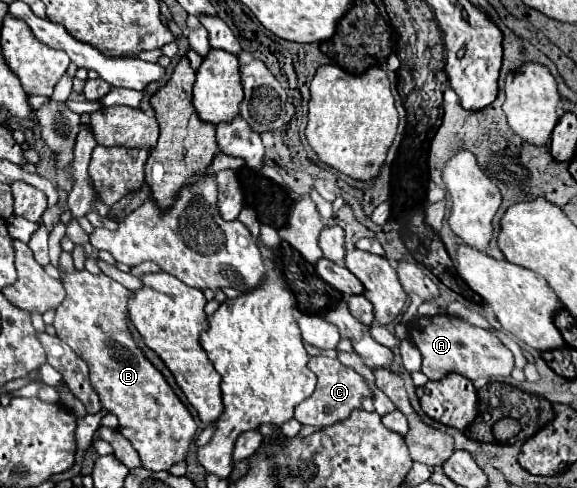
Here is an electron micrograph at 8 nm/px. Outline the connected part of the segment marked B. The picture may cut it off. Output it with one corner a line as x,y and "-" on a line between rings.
59,221
49,233
49,259
51,265
59,269
67,291
65,301
55,311
53,327
57,337
61,337
89,365
89,381
99,395
103,409
117,415
119,433
131,441
141,457
141,465
151,471
167,471
173,463
185,461
187,449
197,437
197,425
189,409
181,403
161,371
155,369
131,335
127,303
133,293
103,273
93,275
87,269
73,269
71,273
61,271
59,241
63,237
65,225

